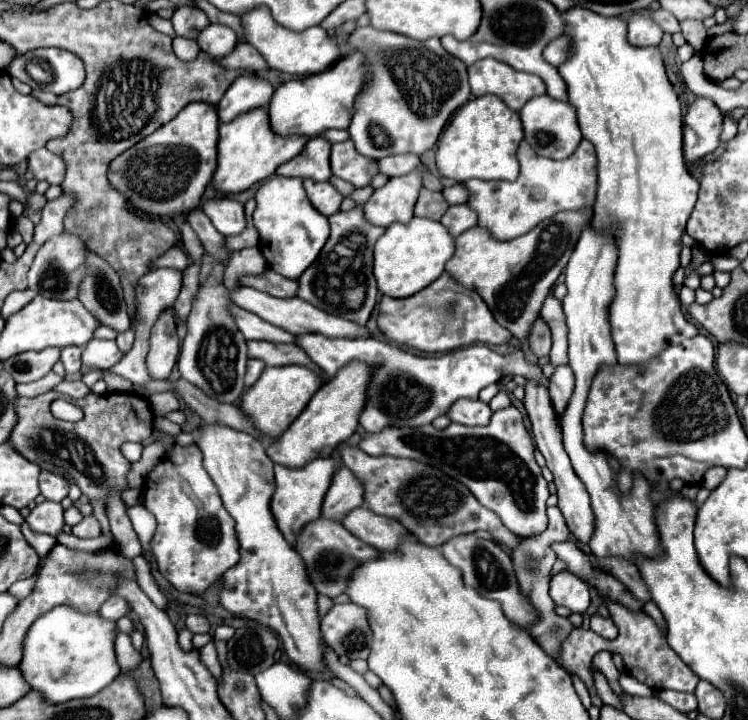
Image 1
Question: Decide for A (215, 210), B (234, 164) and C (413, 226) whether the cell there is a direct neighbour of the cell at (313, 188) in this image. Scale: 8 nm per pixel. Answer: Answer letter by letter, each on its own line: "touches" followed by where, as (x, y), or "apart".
A: apart
B: apart
C: apart

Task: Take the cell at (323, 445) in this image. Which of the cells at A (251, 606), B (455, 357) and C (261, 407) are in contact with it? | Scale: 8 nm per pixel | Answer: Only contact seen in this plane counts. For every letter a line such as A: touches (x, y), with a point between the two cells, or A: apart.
A: touches (268, 455)
B: touches (365, 400)
C: touches (302, 411)

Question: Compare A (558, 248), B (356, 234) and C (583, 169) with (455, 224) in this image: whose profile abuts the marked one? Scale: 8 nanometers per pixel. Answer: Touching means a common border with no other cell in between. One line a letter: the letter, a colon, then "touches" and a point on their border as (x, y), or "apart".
A: touches (465, 230)
B: apart
C: touches (474, 212)

